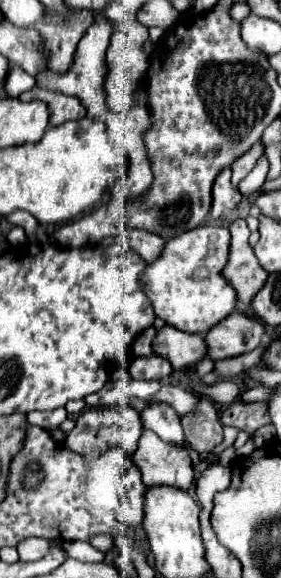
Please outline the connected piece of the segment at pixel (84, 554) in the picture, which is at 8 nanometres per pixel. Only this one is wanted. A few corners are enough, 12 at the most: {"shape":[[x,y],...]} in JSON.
{"shape":[[88,542],[62,544],[66,556],[82,562],[104,562],[104,554]]}

